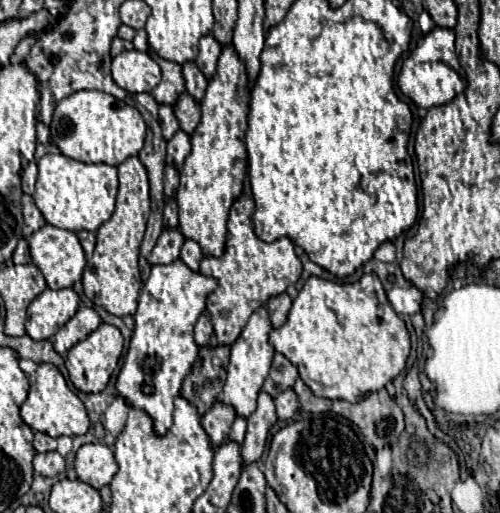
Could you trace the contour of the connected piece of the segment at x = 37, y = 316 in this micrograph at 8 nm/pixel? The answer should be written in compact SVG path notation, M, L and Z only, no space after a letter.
M45 289L27 307L27 335L35 341L51 339L79 309L73 289Z

